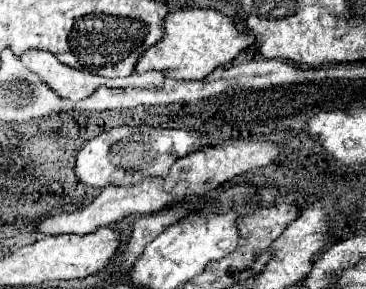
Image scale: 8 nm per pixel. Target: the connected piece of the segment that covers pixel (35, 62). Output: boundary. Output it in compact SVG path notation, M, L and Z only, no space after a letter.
M29 50L21 54L21 62L33 70L49 88L53 88L59 96L69 100L83 100L93 94L97 86L111 86L109 78L75 70L61 64L51 52L45 50Z

